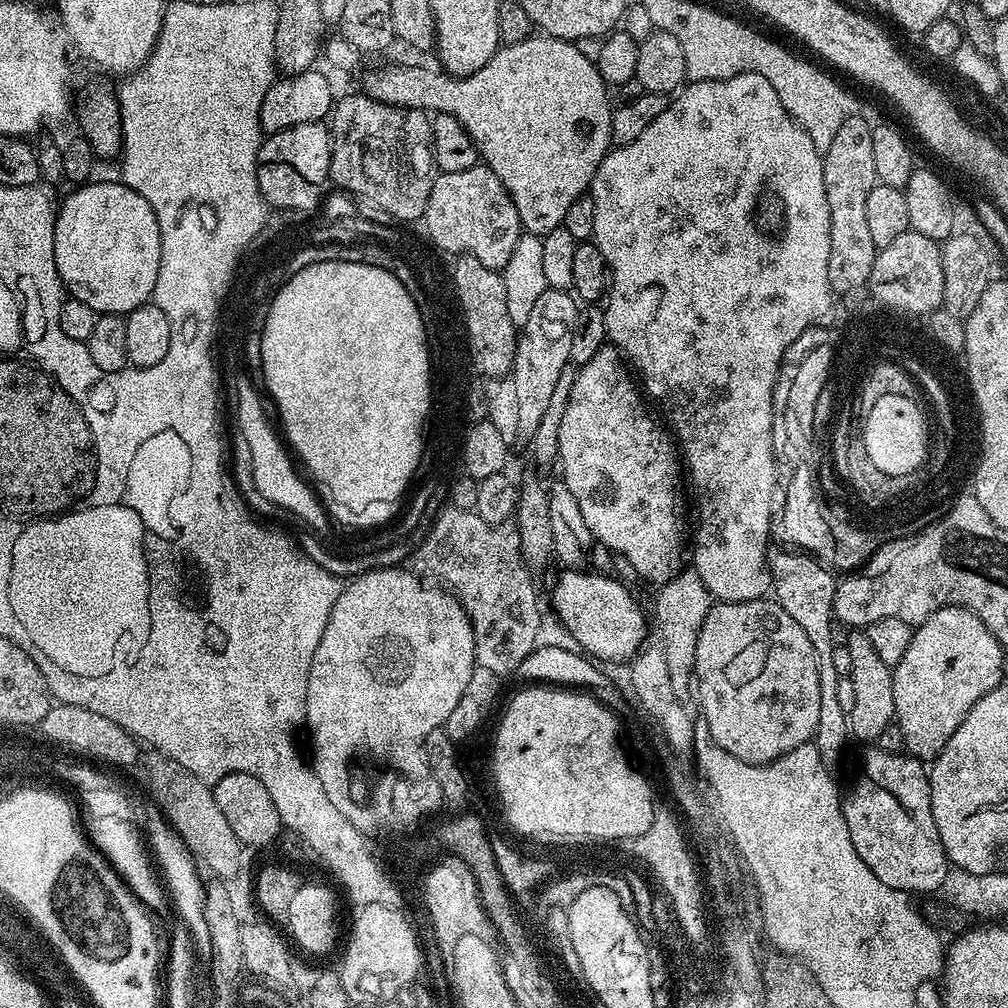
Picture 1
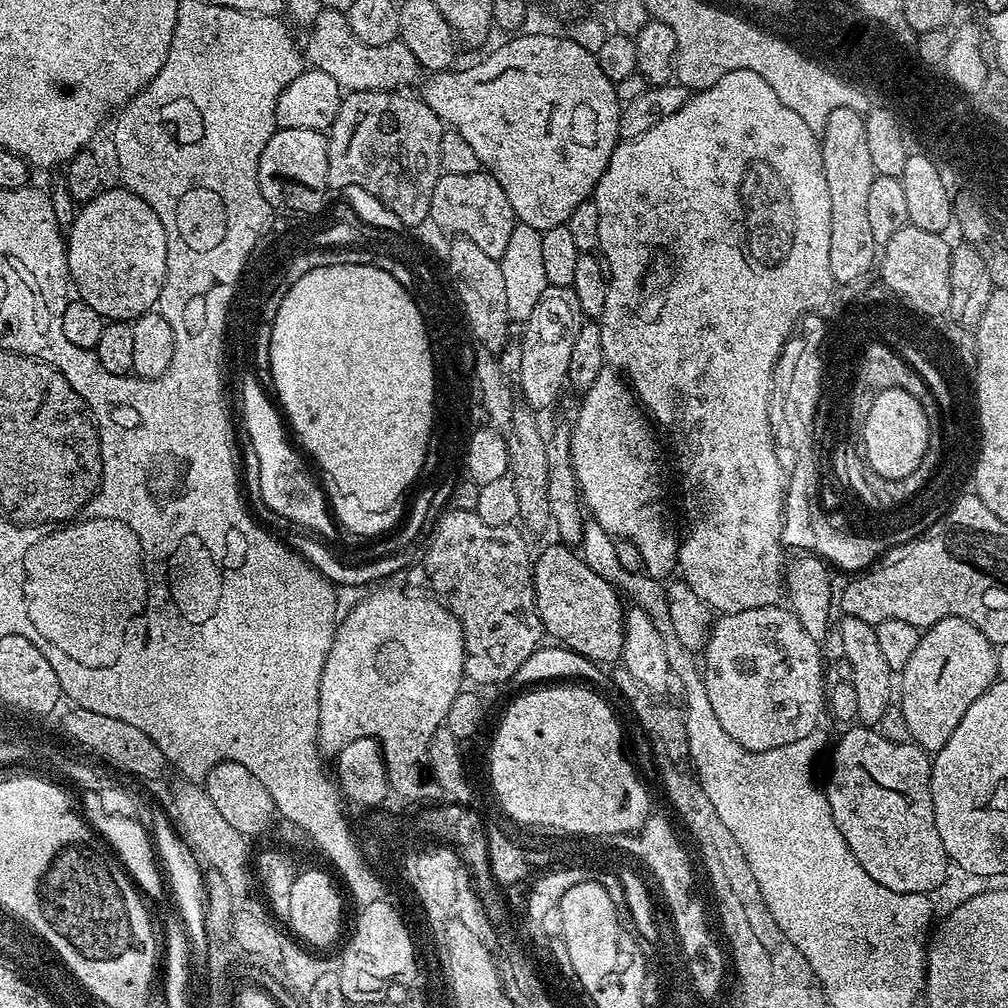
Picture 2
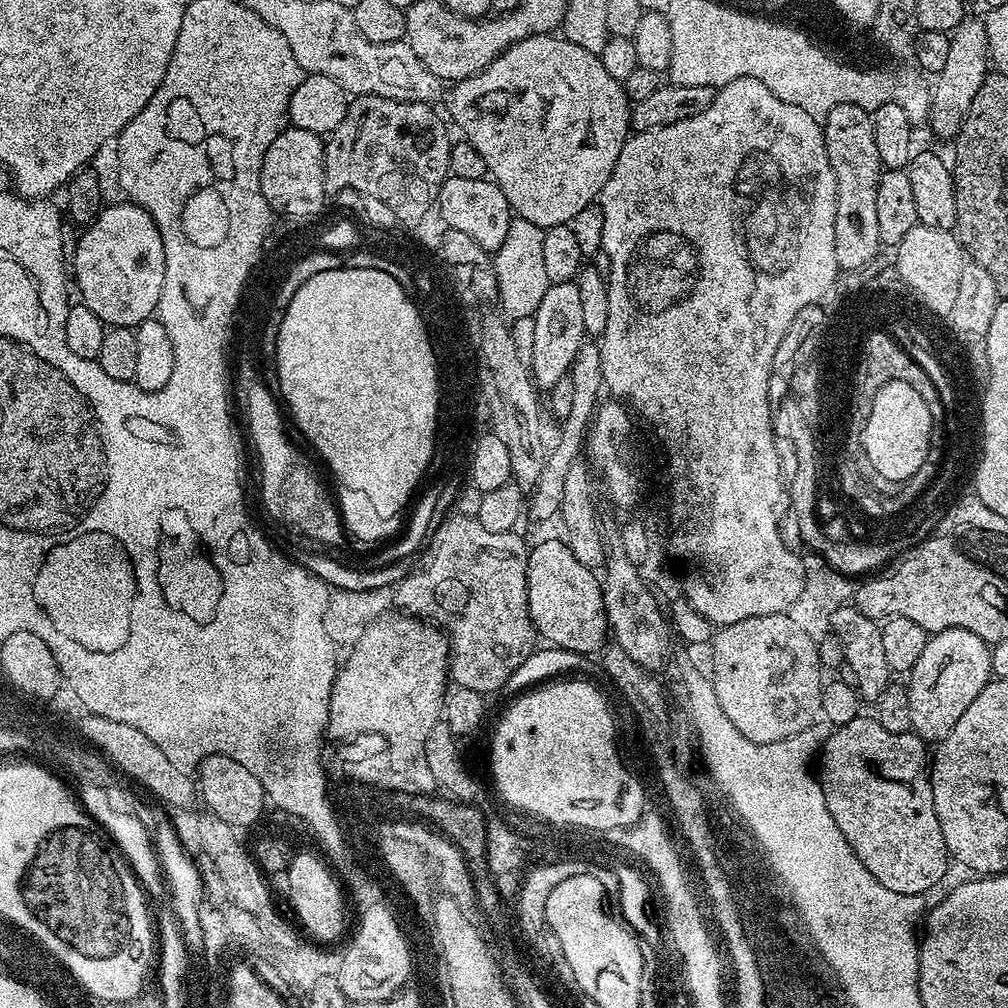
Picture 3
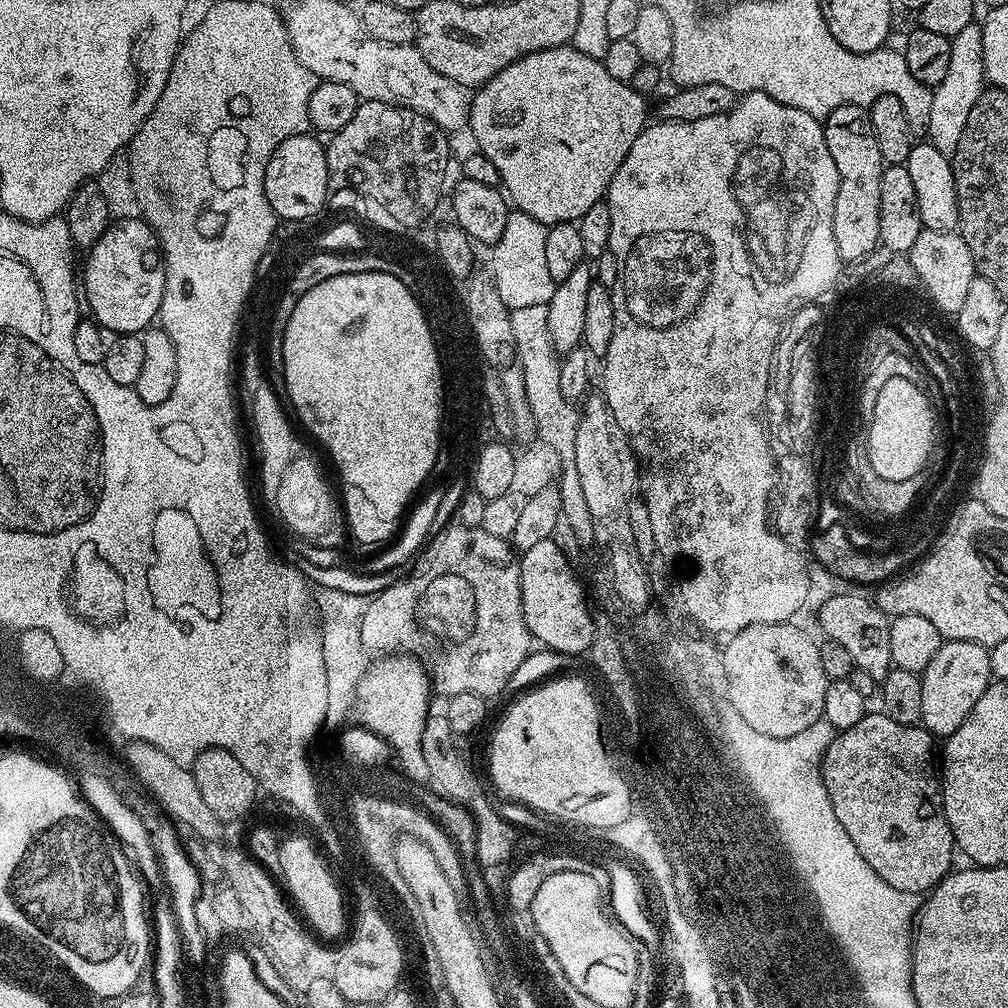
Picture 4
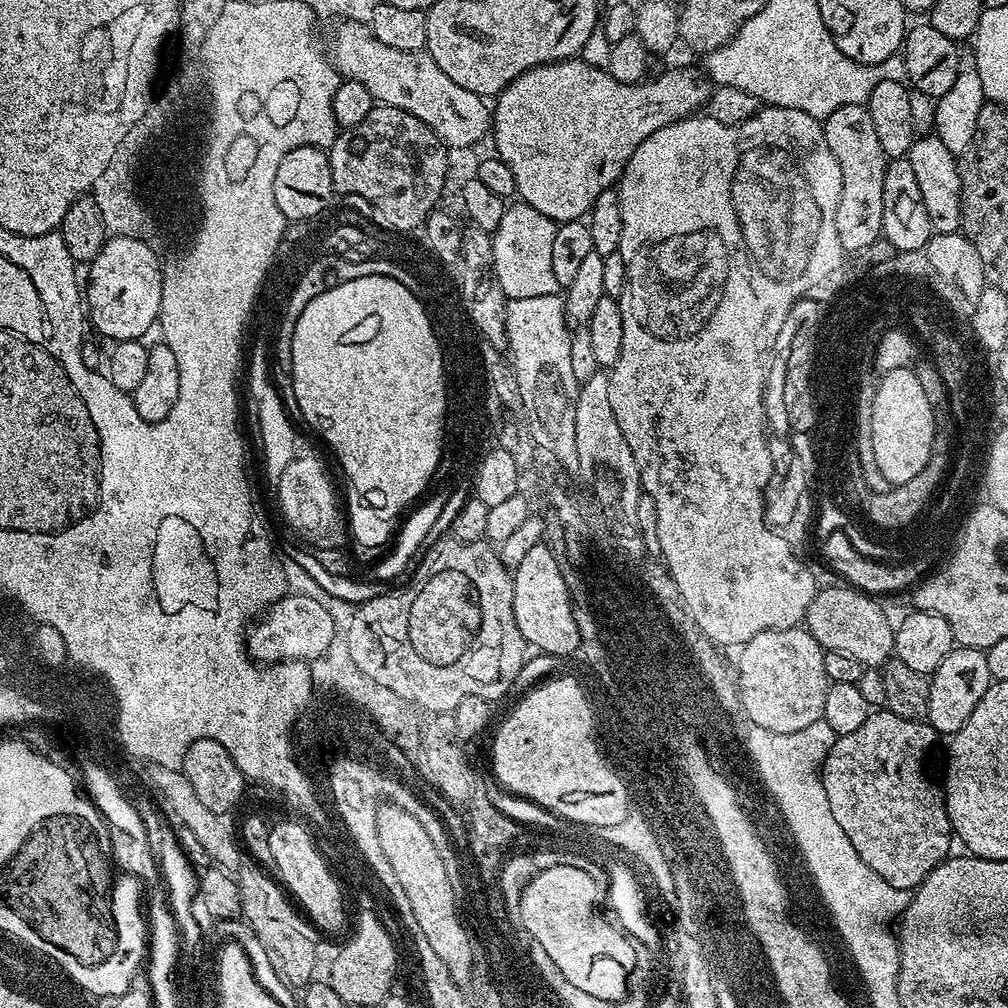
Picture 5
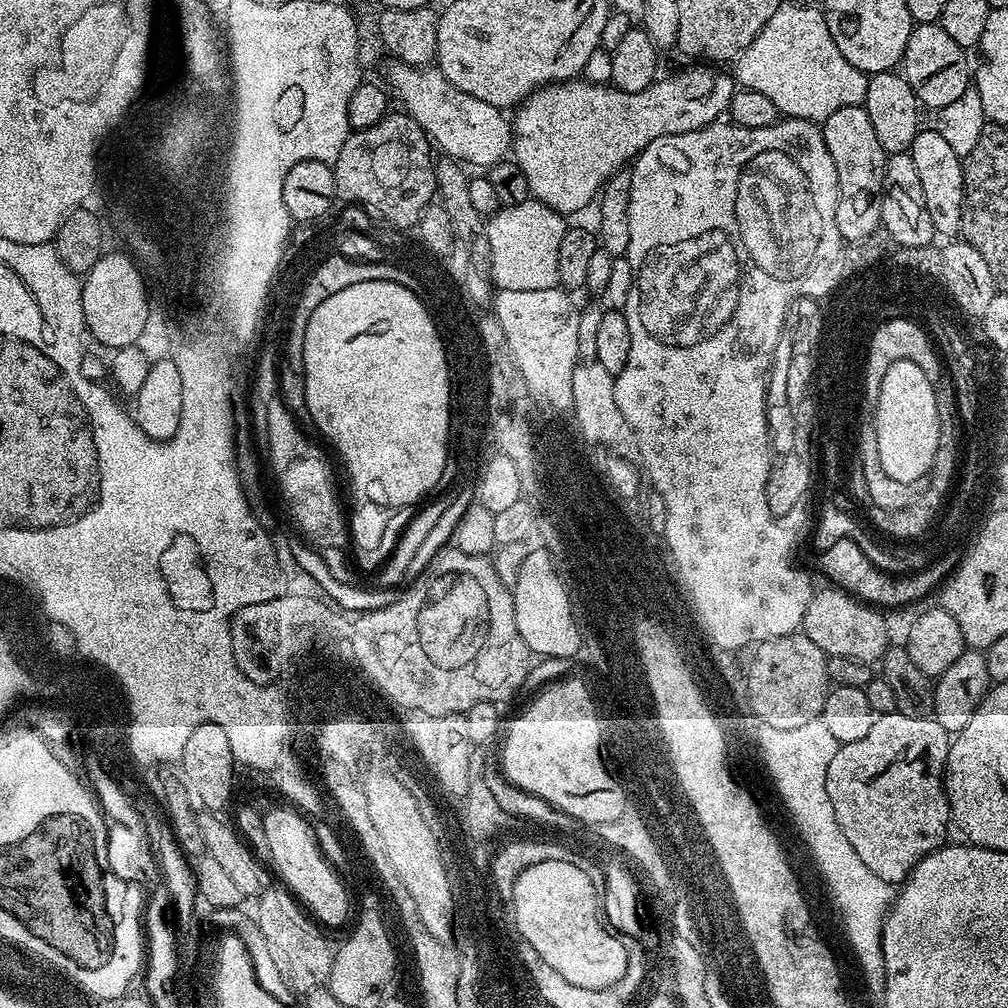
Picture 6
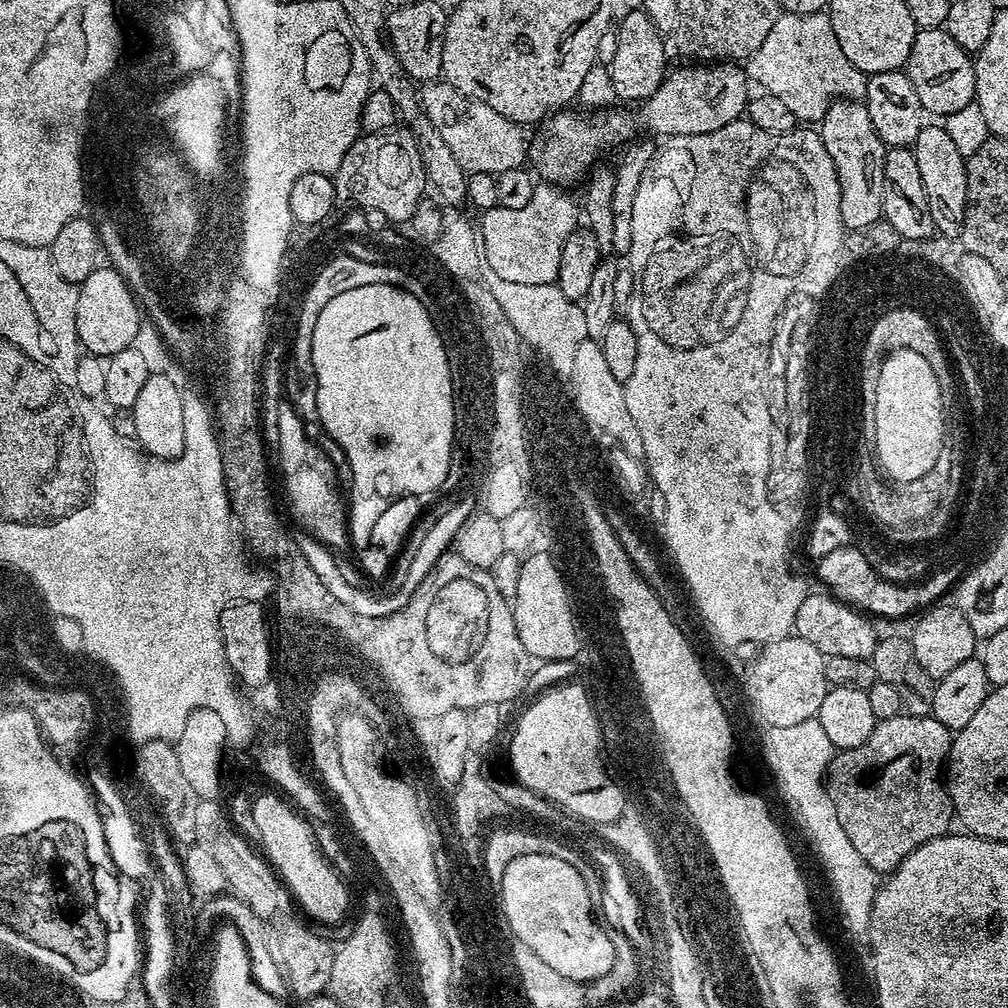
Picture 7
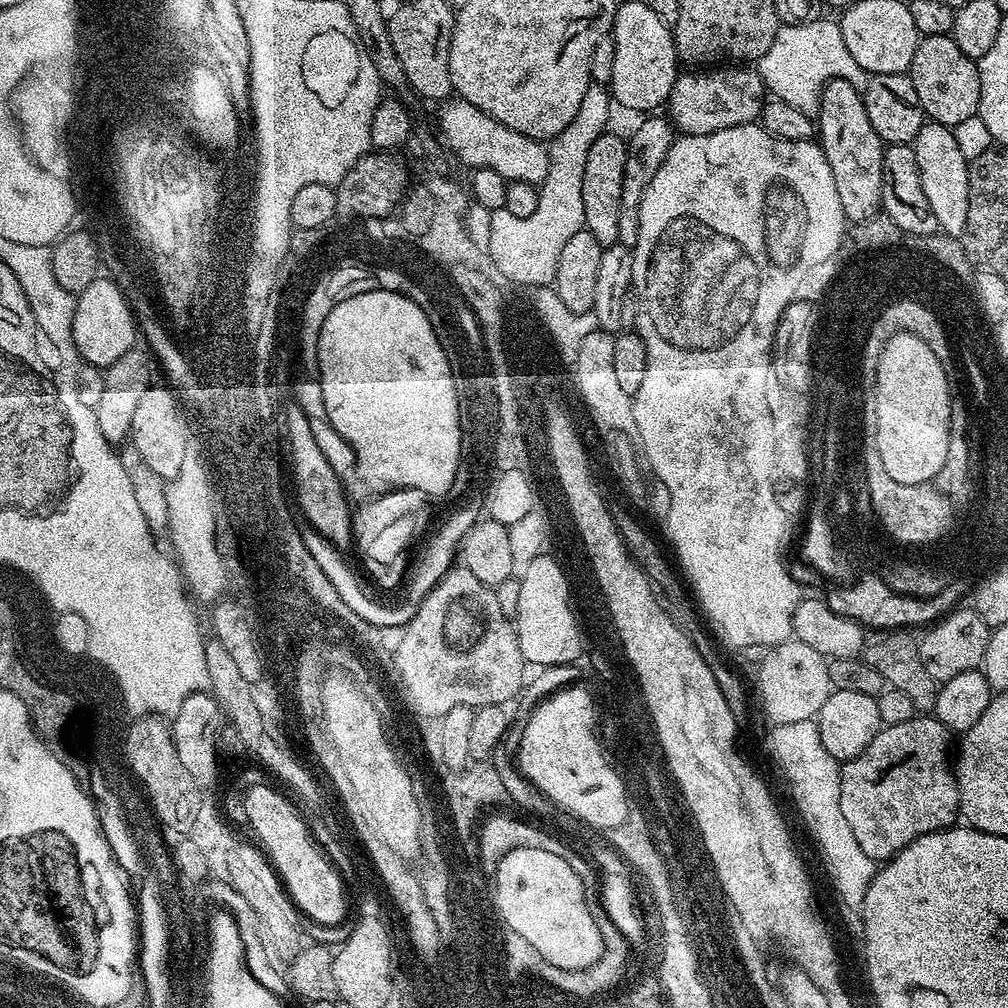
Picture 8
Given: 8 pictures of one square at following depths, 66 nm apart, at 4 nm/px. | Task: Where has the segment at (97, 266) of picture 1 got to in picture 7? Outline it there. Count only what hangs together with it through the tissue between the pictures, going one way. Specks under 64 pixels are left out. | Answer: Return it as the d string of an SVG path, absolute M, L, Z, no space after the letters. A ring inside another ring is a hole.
M101 266L86 278L84 284L79 285L80 293L78 294L78 338L80 339L79 347L85 353L107 358L118 354L118 350L126 350L132 347L135 335L142 321L142 309L133 296L131 289L124 280L122 273L117 272L112 266Z

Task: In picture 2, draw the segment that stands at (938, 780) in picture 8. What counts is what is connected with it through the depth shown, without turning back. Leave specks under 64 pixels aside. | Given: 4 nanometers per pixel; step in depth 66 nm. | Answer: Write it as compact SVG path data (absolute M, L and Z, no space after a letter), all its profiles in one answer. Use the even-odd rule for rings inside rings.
M848 726L841 732L844 733L836 749L835 744L831 749L832 769L828 772L826 795L834 822L842 838L846 838L846 846L850 846L858 866L862 866L874 882L886 886L886 890L902 894L932 894L935 888L943 889L950 876L950 861L934 822L929 753L911 742L892 742L872 726Z

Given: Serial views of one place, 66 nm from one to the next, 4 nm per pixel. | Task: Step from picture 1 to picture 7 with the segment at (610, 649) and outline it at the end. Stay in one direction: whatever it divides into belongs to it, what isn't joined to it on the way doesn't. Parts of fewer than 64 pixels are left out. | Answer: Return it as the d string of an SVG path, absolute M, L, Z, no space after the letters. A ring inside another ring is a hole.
M534 553L523 557L518 579L518 592L512 604L512 616L516 620L518 638L526 646L529 657L537 661L570 660L579 650L580 634L573 631L573 606L567 598L567 586L561 574L546 553Z

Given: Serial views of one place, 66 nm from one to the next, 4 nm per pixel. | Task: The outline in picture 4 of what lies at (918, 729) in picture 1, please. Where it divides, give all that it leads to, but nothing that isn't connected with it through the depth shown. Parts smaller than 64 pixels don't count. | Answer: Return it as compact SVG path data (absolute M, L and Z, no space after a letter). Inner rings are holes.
M950 640L941 643L938 654L930 658L930 666L919 673L921 682L921 718L919 723L936 738L947 738L966 722L970 710L993 683L989 649L982 644Z

